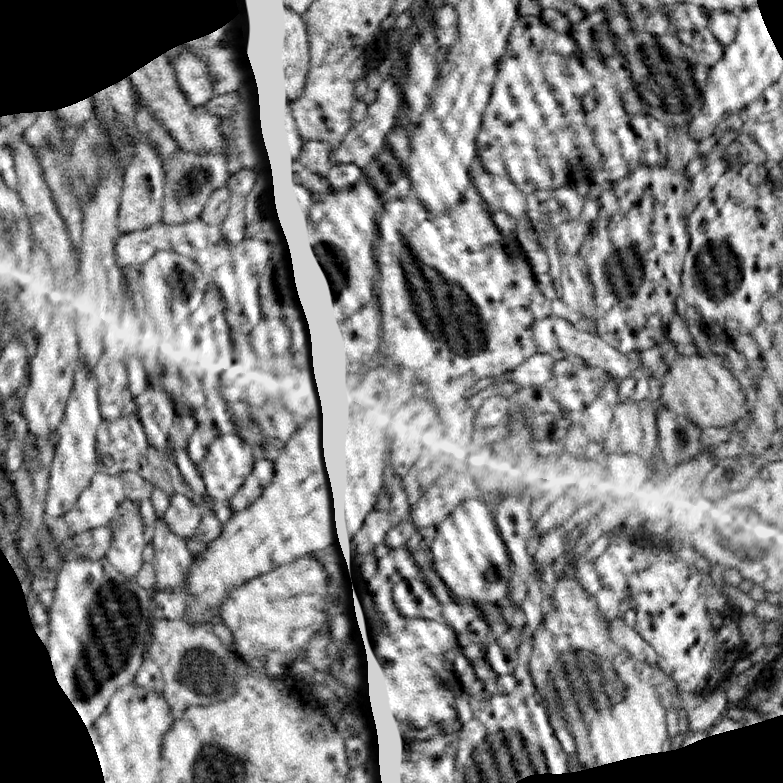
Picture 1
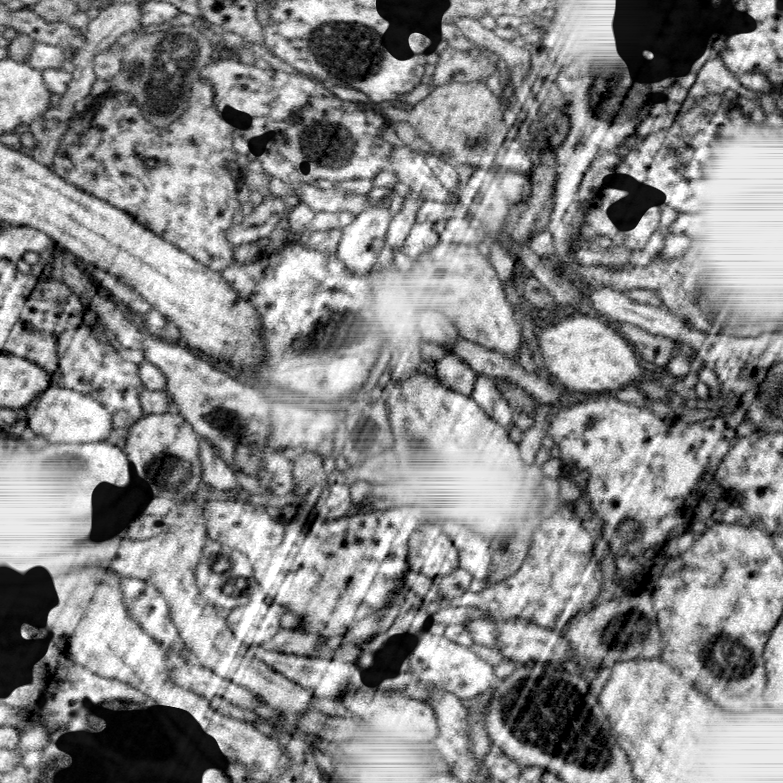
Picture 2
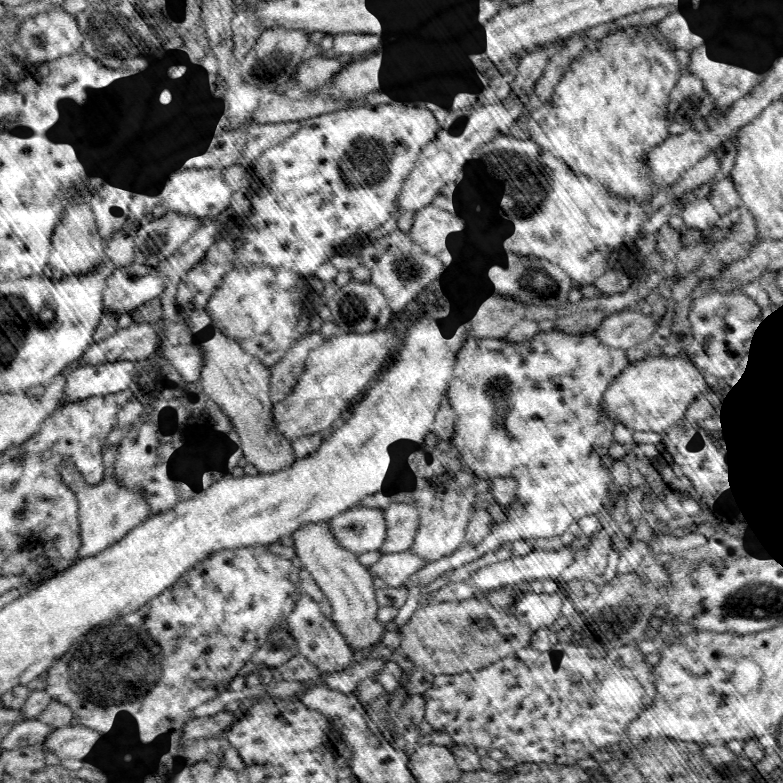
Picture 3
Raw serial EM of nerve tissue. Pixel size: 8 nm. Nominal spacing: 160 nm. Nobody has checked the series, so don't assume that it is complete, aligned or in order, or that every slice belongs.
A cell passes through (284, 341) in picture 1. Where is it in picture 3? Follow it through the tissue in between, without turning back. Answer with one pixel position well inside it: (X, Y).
(285, 375)

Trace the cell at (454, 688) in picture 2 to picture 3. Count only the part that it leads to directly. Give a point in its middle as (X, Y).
(317, 195)

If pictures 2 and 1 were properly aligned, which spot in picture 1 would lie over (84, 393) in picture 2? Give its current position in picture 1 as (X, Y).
(290, 108)

